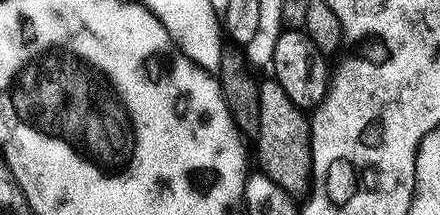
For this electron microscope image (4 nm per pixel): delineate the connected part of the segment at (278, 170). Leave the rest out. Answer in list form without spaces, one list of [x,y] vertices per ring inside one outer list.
[[[265,79],[265,83],[263,80],[259,84],[260,108],[258,125],[254,129],[255,162],[257,159],[263,175],[270,177],[270,181],[274,181],[274,185],[281,187],[286,194],[293,197],[307,196],[312,185],[312,136],[309,116],[292,104],[276,79]]]

